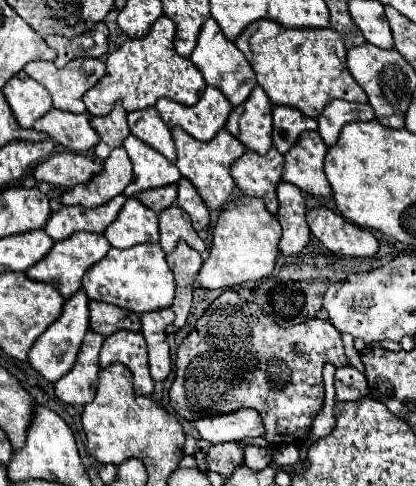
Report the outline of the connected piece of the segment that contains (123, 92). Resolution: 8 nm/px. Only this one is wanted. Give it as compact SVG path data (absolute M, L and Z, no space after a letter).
M161 16L143 38L127 40L107 58L105 76L85 92L83 102L91 116L105 116L111 112L117 100L123 102L127 112L143 110L155 106L159 98L171 98L179 104L193 106L199 102L203 90L207 88L201 72L189 58L181 58L173 48L175 24L167 16Z

